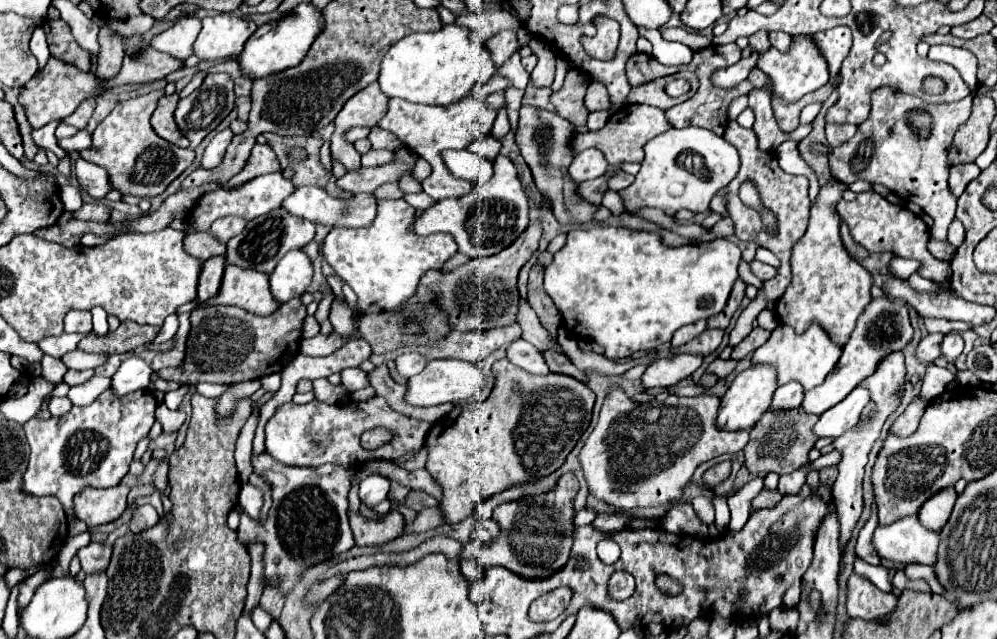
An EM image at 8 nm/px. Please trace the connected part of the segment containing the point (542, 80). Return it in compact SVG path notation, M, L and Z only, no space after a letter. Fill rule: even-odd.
M533 38L529 42L529 48L535 52L535 56L539 58L535 70L531 72L531 78L535 80L537 86L551 86L553 84L553 78L555 78L555 54L551 52L551 48L539 40L539 38Z

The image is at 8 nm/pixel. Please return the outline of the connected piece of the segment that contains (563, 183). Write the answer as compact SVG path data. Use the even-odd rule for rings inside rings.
M521 106L519 110L519 130L515 142L521 148L525 162L533 172L533 180L545 196L551 200L551 210L561 224L575 224L575 222L589 222L593 220L593 212L597 206L587 204L579 196L575 196L575 182L567 174L567 166L571 164L573 156L569 152L569 138L573 136L573 124L561 118L557 112L549 112L537 106Z

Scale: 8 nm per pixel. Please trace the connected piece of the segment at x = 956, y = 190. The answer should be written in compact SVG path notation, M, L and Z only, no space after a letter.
M961 164L961 166L951 166L951 172L949 172L949 190L955 194L955 196L961 196L965 186L979 176L979 166L977 164Z

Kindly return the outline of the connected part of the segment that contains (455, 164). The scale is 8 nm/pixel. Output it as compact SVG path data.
M445 150L441 154L451 176L469 180L473 184L487 182L493 178L493 164L485 158L479 158L471 150Z

